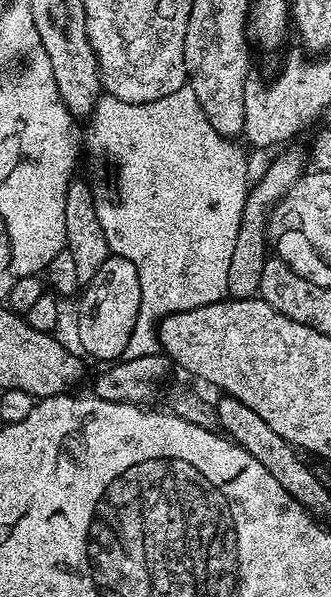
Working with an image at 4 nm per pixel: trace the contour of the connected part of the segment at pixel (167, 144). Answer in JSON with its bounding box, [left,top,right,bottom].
[86,88,248,360]

